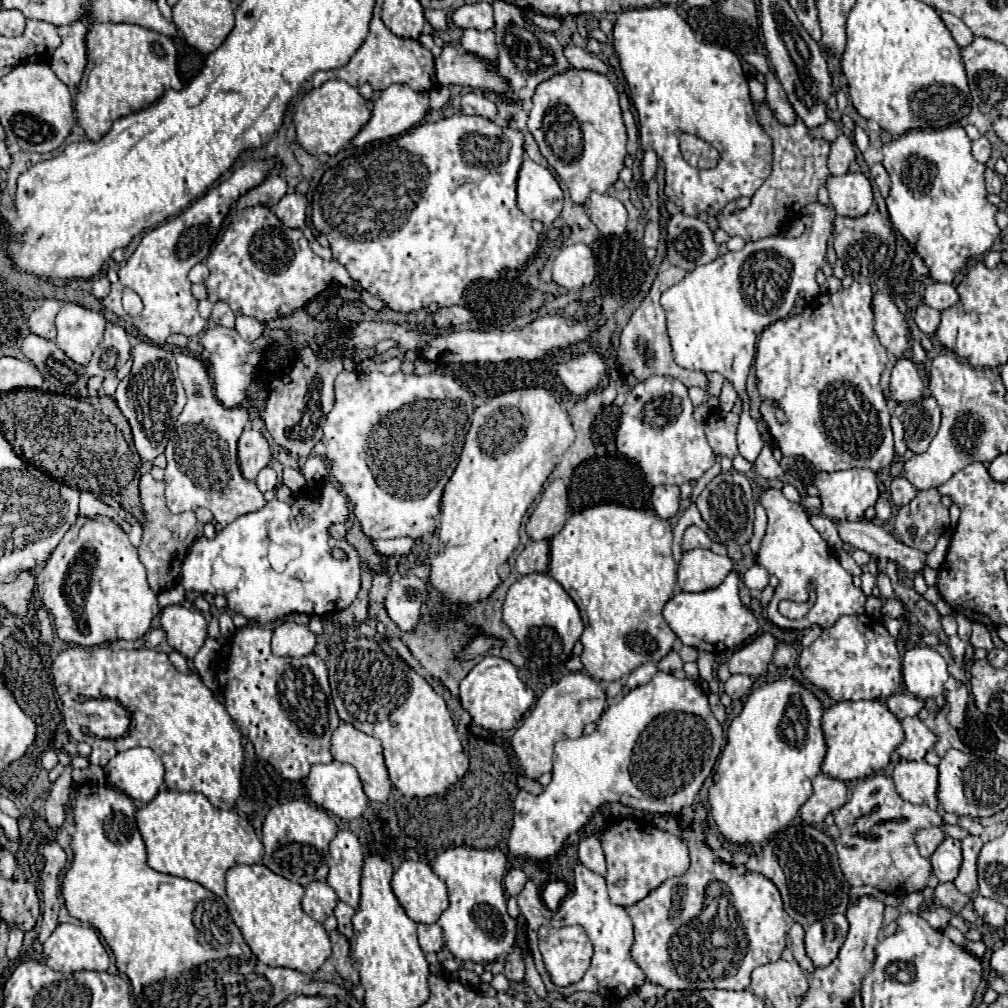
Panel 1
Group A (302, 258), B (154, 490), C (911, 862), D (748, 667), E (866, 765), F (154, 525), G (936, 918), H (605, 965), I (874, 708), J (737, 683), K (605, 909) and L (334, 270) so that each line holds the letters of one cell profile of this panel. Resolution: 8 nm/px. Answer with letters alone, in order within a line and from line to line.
A L
B F
C
D
E I
G
H K
J

